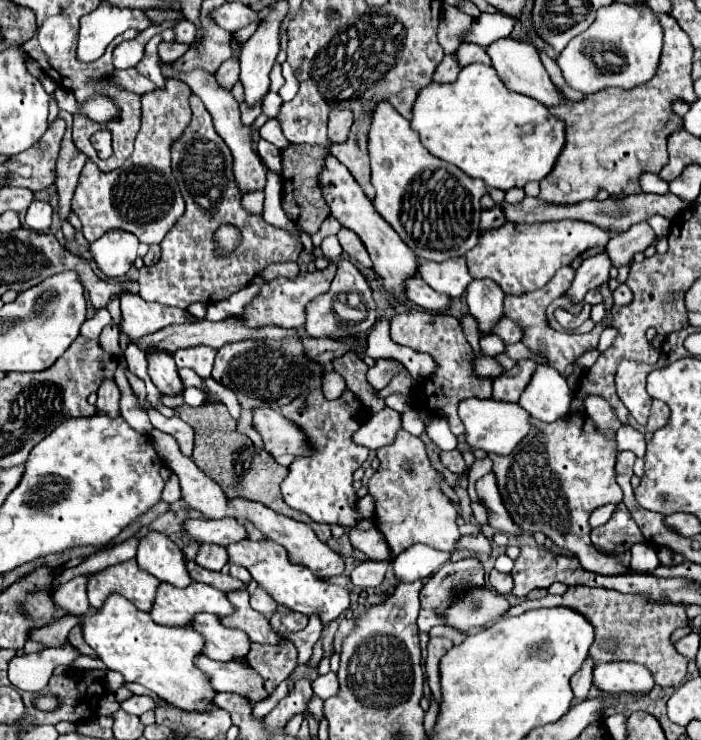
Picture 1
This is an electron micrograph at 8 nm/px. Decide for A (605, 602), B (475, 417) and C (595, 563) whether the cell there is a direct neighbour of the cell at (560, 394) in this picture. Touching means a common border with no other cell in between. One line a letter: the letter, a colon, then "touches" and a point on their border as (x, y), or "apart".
A: apart
B: touches (525, 409)
C: touches (552, 421)

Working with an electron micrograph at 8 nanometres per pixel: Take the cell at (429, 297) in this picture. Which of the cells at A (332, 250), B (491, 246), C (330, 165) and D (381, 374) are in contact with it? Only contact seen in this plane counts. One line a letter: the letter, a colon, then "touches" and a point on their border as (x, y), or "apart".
A: apart
B: apart
C: touches (404, 287)
D: apart

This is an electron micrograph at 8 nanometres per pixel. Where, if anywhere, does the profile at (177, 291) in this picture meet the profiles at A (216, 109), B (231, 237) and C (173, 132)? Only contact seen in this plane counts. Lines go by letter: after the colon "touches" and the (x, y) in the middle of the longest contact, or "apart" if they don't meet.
A: touches (222, 140)
B: touches (237, 246)
C: touches (172, 171)

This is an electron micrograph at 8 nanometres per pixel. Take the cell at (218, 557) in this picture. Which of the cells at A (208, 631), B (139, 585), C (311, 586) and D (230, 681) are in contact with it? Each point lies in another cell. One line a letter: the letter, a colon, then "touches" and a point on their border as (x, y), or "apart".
A: apart
B: apart
C: touches (227, 554)
D: apart

